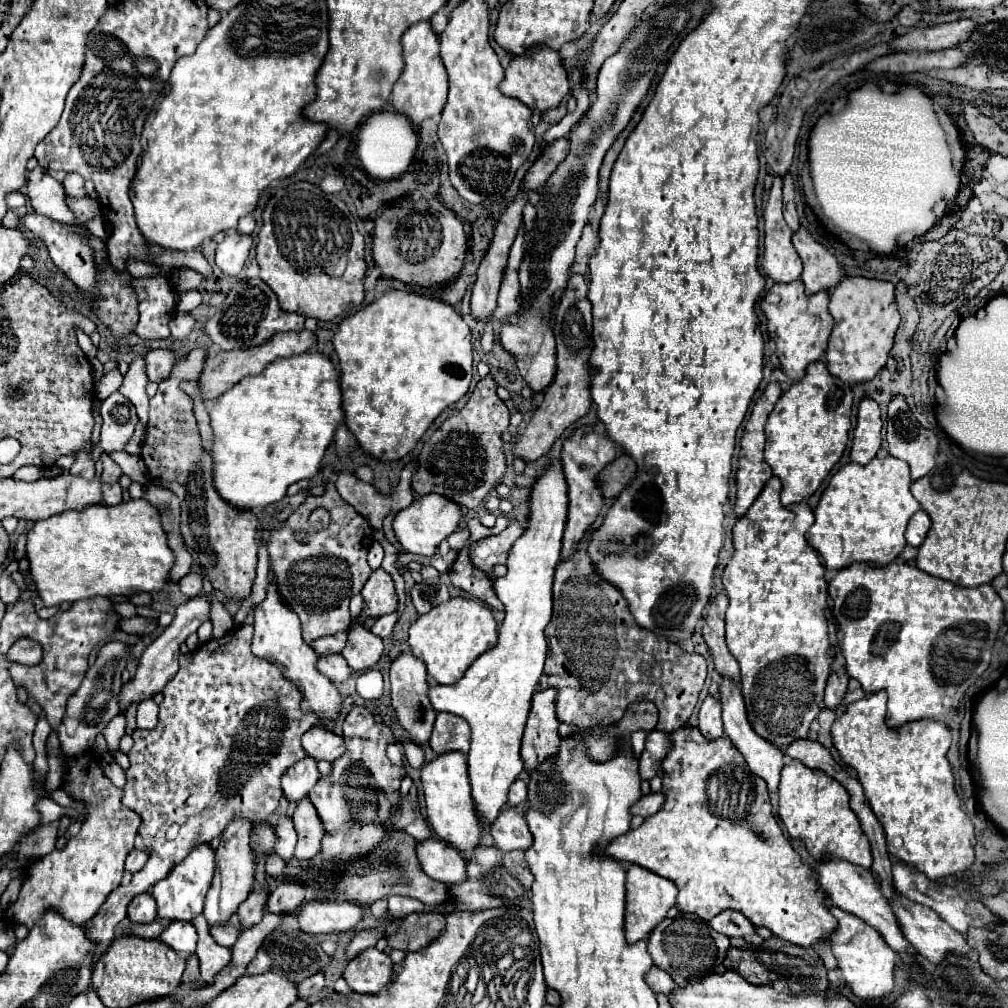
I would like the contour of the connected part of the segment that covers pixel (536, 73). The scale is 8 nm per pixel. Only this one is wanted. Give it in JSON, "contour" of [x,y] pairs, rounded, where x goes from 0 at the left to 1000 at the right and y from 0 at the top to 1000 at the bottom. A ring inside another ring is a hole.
{"contour":[[[538,47],[528,57],[510,57],[506,61],[506,64],[502,66],[502,76],[496,82],[496,88],[502,96],[514,98],[524,108],[528,108],[528,110],[532,108],[532,110],[540,112],[540,110],[556,104],[556,100],[563,94],[565,82],[563,82],[563,74],[562,74],[556,55],[552,51],[548,51],[546,47]]]}

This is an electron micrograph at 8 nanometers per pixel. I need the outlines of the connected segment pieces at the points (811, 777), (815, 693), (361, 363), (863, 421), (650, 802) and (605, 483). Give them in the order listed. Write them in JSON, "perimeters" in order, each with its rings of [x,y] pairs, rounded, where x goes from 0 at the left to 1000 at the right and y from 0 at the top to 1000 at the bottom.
{"perimeters":[[[[786,755],[776,763],[776,773],[772,779],[772,809],[782,828],[786,832],[794,832],[810,854],[837,852],[863,862],[863,836],[841,795],[843,791],[839,783],[815,765],[804,763],[794,755]]],[[[766,473],[756,491],[728,521],[728,549],[716,570],[718,584],[724,592],[724,600],[720,604],[720,636],[724,648],[734,660],[734,680],[742,715],[756,733],[772,743],[780,743],[790,733],[800,733],[804,717],[813,707],[812,699],[817,693],[817,682],[825,658],[821,618],[817,612],[817,604],[821,600],[817,576],[819,564],[813,551],[800,537],[800,527],[806,523],[806,519],[808,509],[802,499],[792,499],[786,503],[774,501],[774,477]]],[[[385,289],[383,293],[379,293],[377,297],[373,297],[371,301],[367,301],[365,305],[353,309],[351,313],[343,314],[337,318],[335,322],[335,328],[331,330],[329,334],[329,342],[331,342],[331,348],[335,352],[335,364],[337,364],[337,384],[339,384],[339,406],[341,406],[341,420],[345,424],[345,428],[353,434],[355,438],[355,443],[375,455],[375,457],[393,457],[393,455],[399,455],[403,453],[411,441],[415,439],[415,436],[423,430],[423,426],[427,424],[427,420],[448,400],[452,400],[456,394],[462,392],[464,384],[466,384],[466,378],[468,378],[468,330],[464,326],[464,322],[458,318],[458,314],[450,309],[448,303],[444,301],[438,301],[438,299],[433,299],[429,295],[419,295],[419,293],[413,293],[413,291],[403,291],[403,289]]],[[[855,396],[851,402],[849,426],[847,426],[847,441],[843,453],[851,461],[859,461],[863,455],[869,453],[875,434],[873,434],[875,418],[873,418],[873,404],[865,396]]],[[[643,787],[643,789],[637,789],[627,801],[625,801],[625,807],[627,809],[635,809],[635,811],[643,811],[643,809],[649,809],[659,797],[659,789],[657,787]]],[[[619,449],[613,451],[591,473],[593,483],[597,487],[597,493],[601,493],[601,495],[611,493],[623,481],[623,477],[627,475],[629,469],[631,469],[631,461],[627,459],[627,455],[623,455],[623,451],[619,451]]]]}

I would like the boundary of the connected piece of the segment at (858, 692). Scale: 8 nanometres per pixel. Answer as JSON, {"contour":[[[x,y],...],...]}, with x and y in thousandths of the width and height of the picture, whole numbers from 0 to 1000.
{"contour":[[[843,674],[843,678],[841,678],[841,686],[839,686],[839,689],[837,689],[835,699],[831,701],[831,705],[837,705],[837,703],[839,703],[843,697],[853,695],[855,691],[857,691],[857,686],[855,686],[853,678],[849,678],[849,674]]]}

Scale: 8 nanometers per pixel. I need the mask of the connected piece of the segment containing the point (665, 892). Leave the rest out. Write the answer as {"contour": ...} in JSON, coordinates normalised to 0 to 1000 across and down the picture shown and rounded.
{"contour":[[[623,858],[621,862],[621,906],[619,906],[619,924],[621,924],[621,934],[631,936],[635,932],[641,932],[651,916],[655,916],[663,902],[669,900],[671,892],[671,878],[663,876],[663,872],[655,868],[647,868],[647,864]]]}

